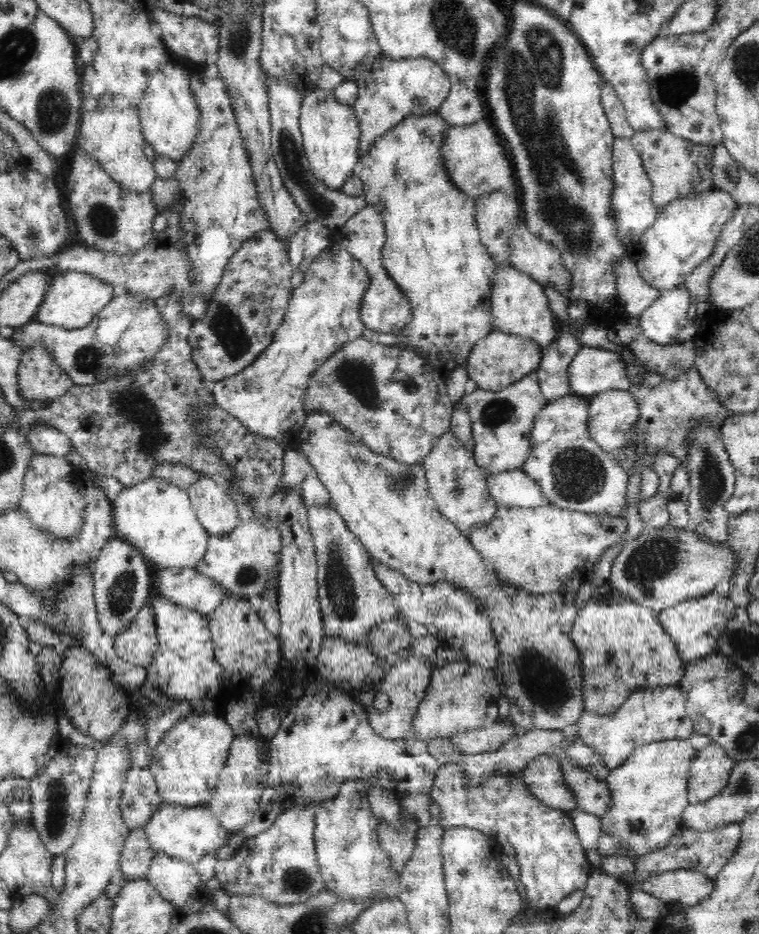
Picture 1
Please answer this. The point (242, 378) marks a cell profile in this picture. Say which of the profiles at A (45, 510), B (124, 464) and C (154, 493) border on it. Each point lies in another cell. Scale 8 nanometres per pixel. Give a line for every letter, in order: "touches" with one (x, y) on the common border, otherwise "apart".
A: apart
B: touches (213, 395)
C: apart

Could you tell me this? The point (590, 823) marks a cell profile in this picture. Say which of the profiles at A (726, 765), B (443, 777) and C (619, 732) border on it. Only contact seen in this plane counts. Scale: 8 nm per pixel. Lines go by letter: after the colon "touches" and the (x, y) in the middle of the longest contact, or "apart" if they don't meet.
A: apart
B: touches (580, 842)
C: apart

